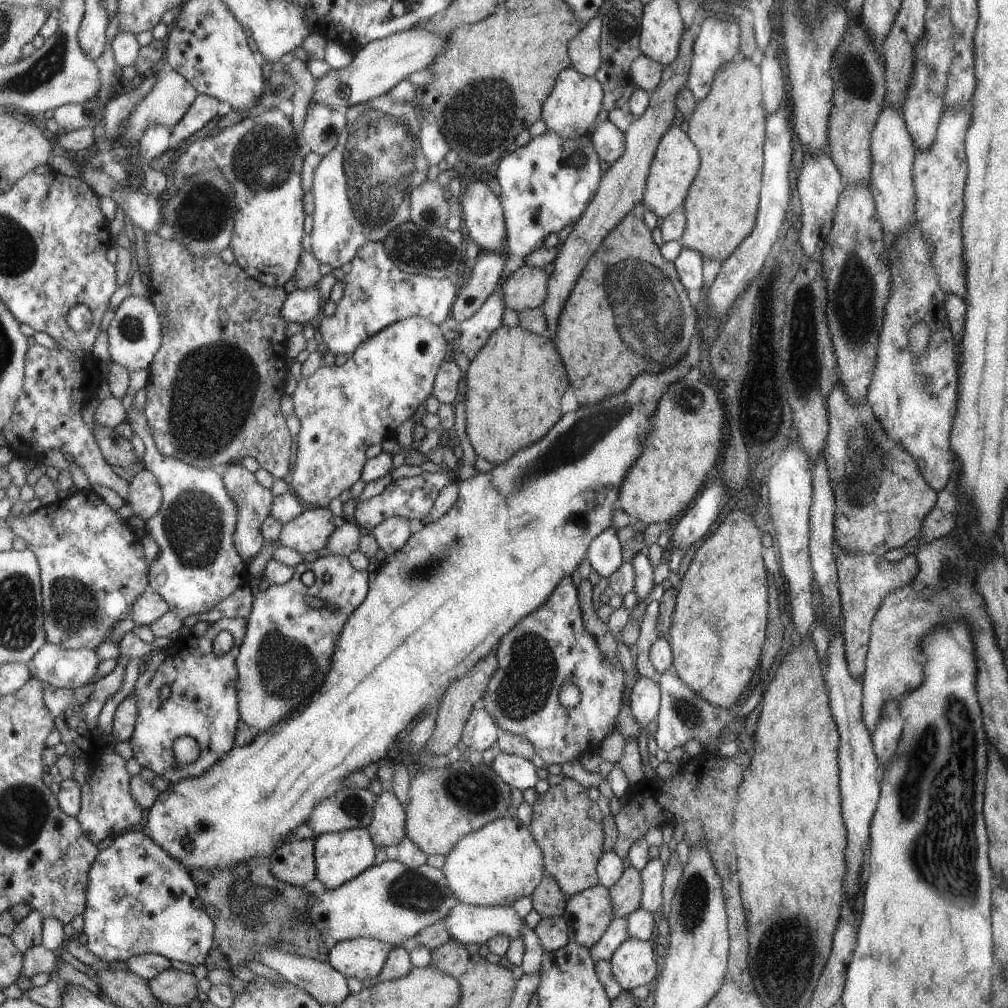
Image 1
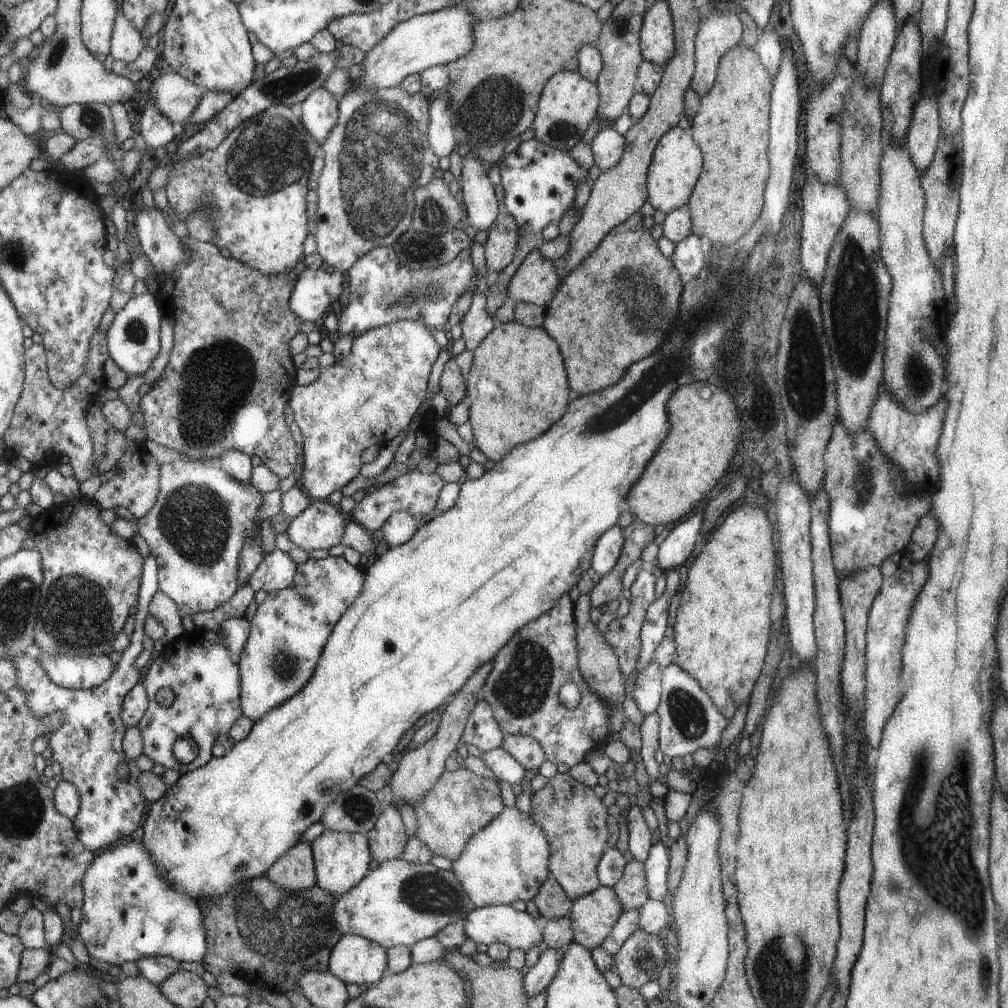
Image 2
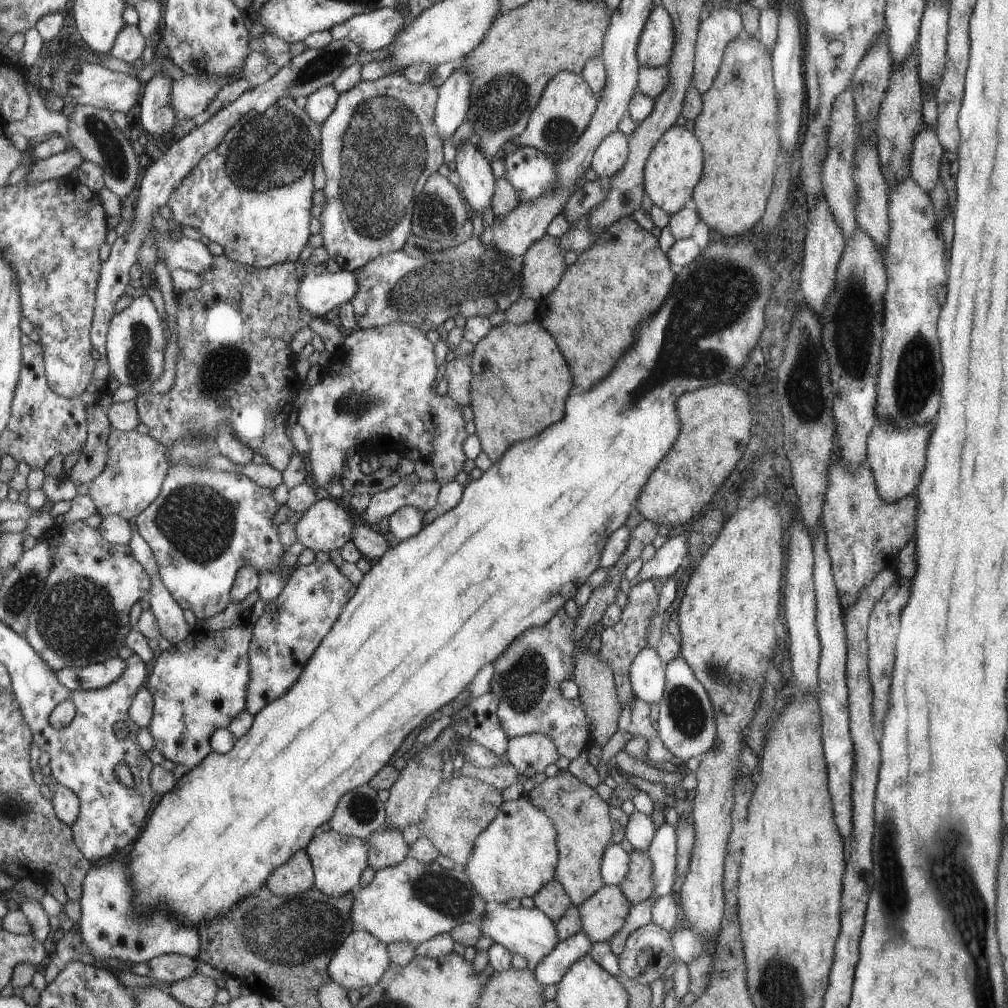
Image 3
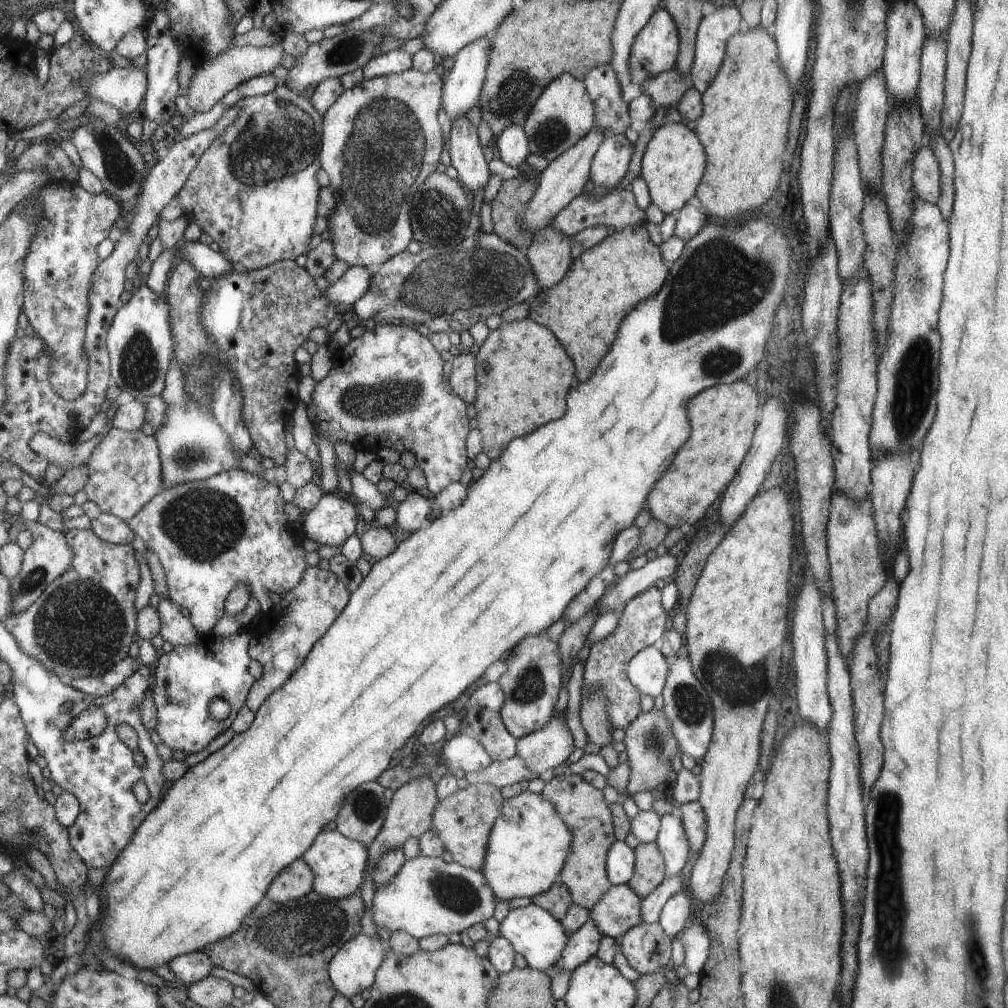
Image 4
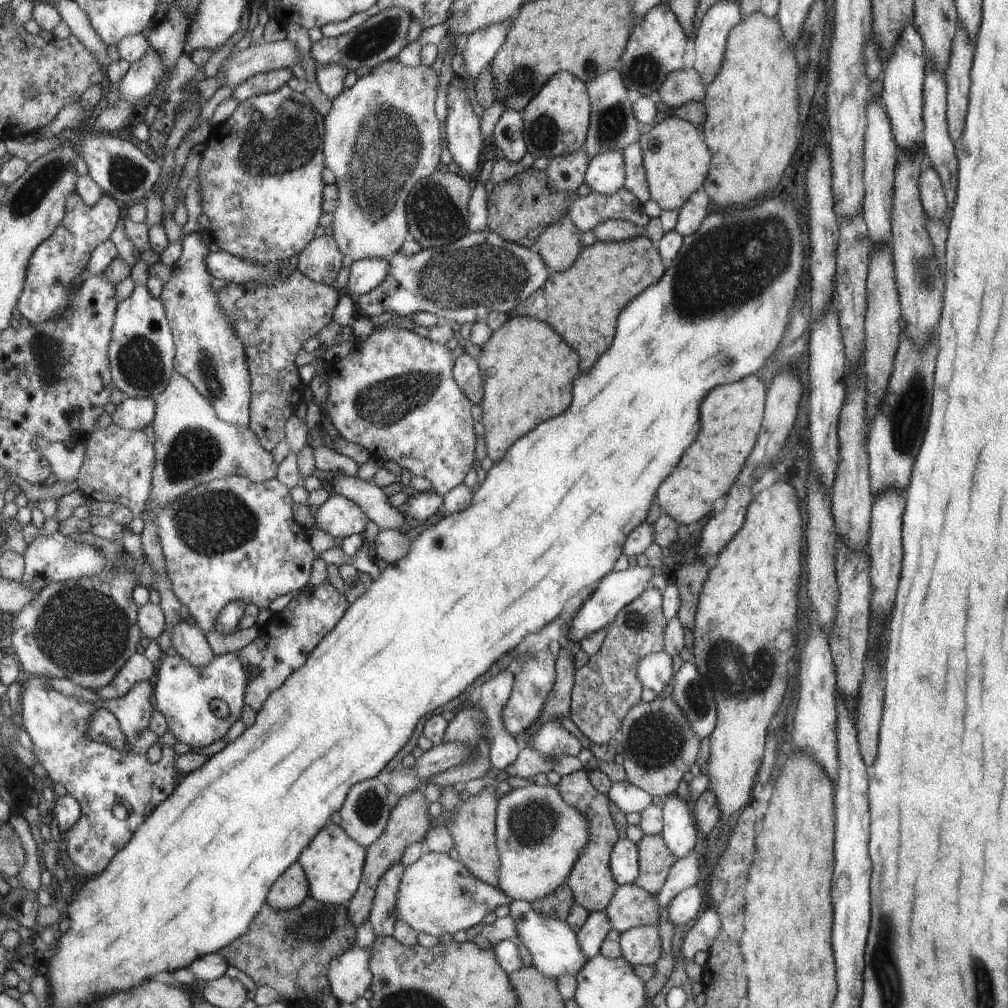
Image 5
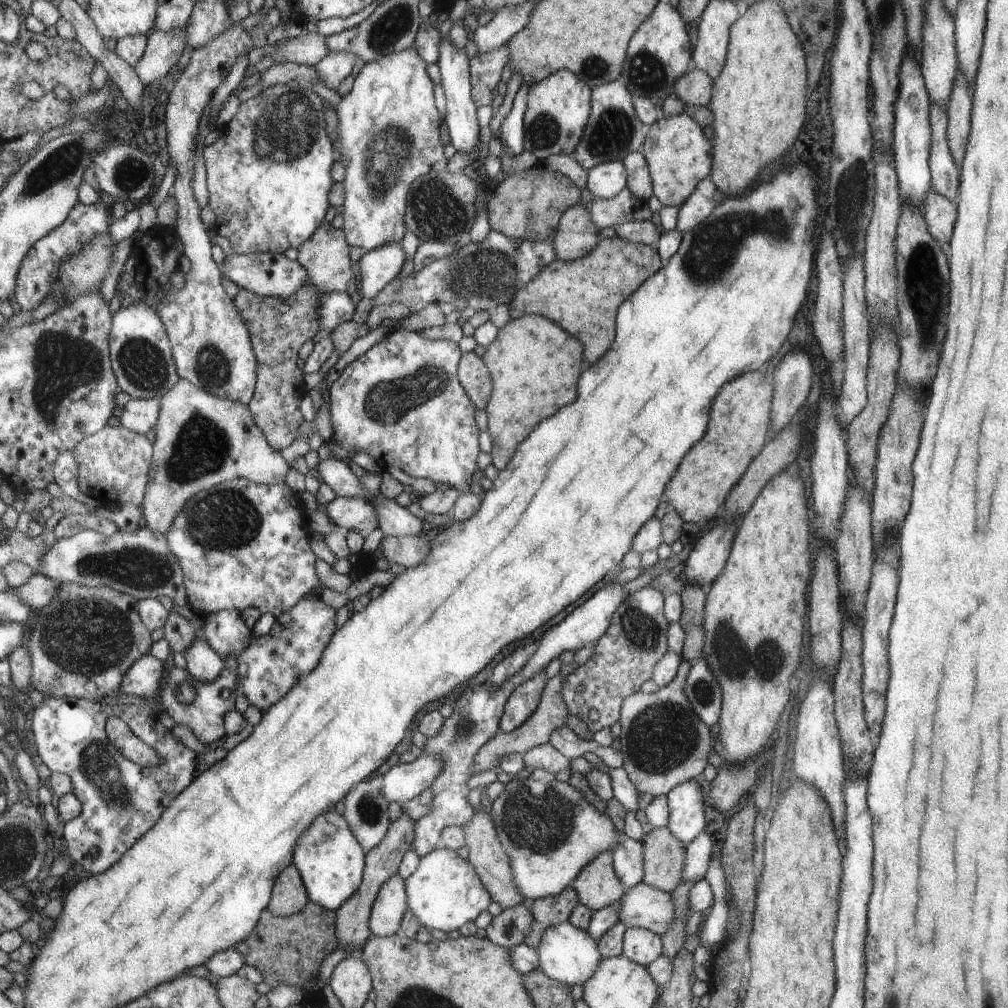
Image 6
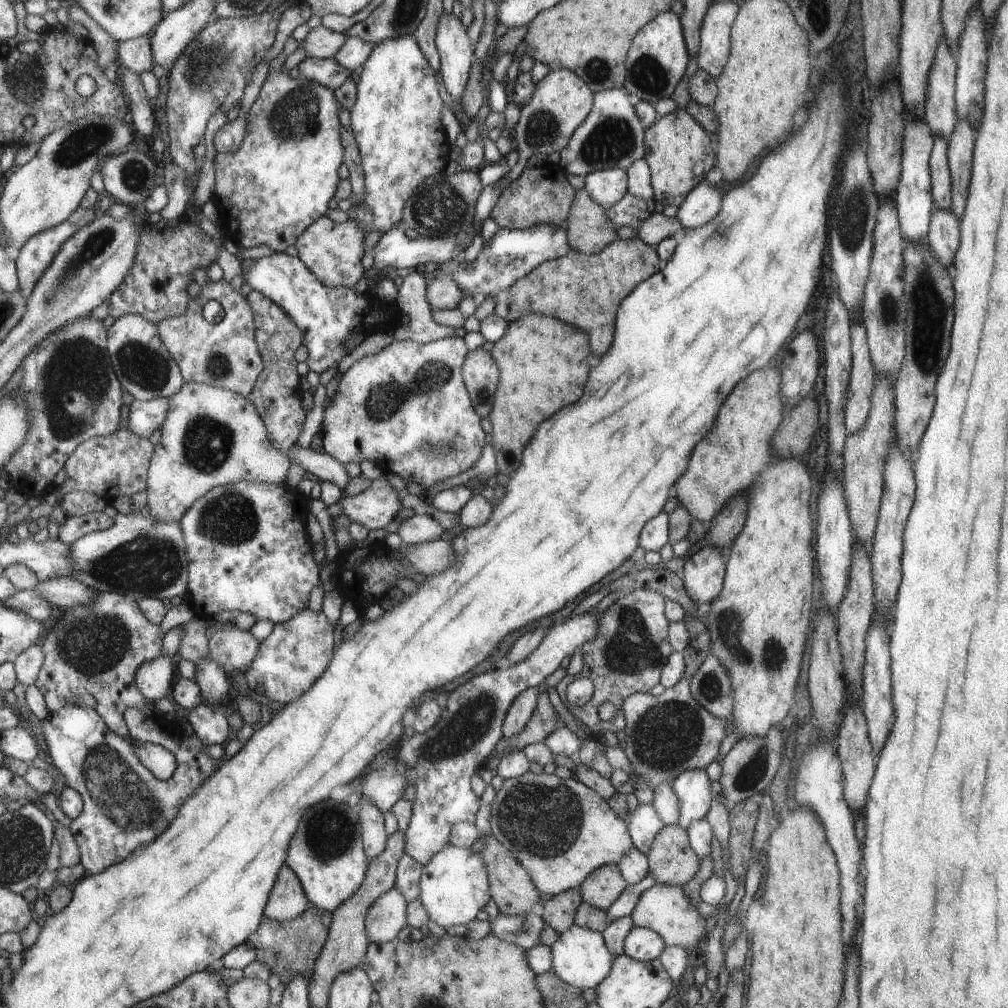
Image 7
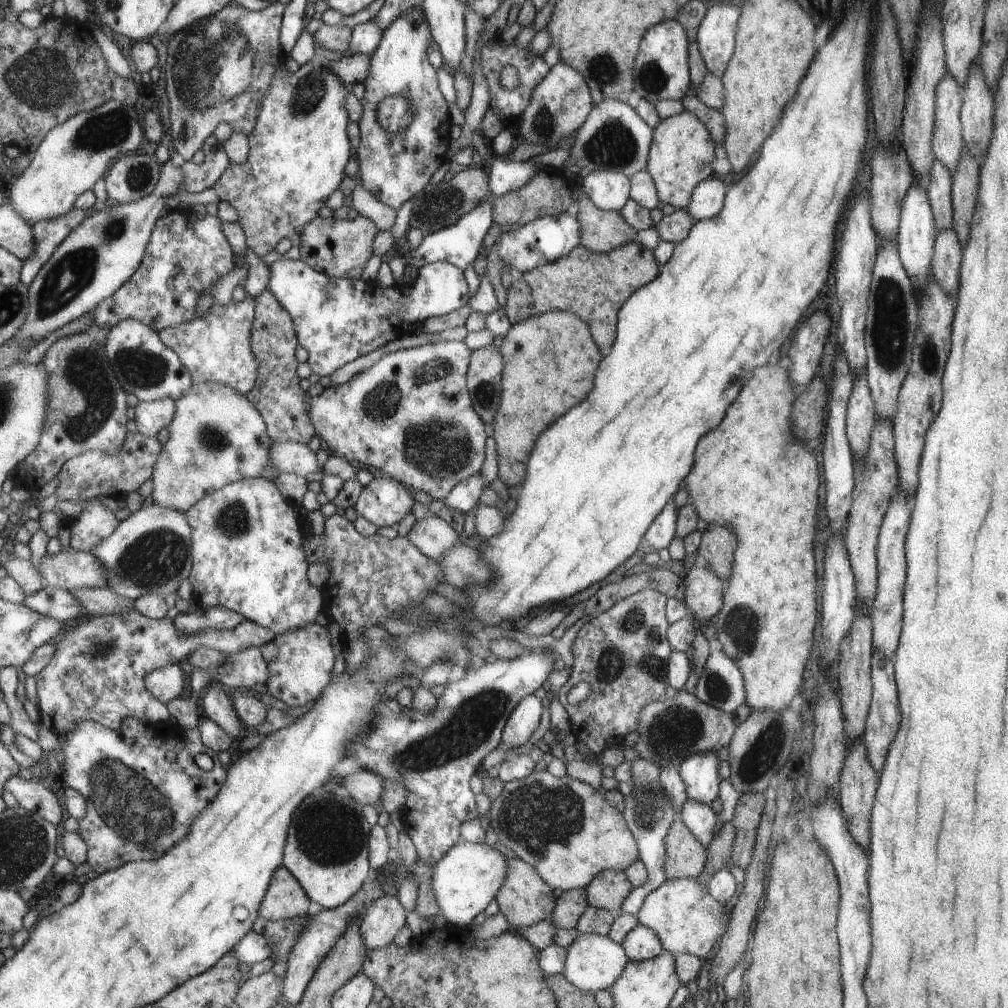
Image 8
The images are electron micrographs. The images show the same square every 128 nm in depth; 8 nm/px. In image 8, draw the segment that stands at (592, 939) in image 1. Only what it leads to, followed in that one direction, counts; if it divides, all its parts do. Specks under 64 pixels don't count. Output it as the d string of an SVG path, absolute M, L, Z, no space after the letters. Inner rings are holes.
M667 878L660 887L655 888L638 911L640 925L654 929L660 936L666 951L675 954L696 955L700 959L706 958L715 944L721 944L729 931L729 920L726 916L729 905L722 905L716 897L711 895L707 884L702 884L698 878Z

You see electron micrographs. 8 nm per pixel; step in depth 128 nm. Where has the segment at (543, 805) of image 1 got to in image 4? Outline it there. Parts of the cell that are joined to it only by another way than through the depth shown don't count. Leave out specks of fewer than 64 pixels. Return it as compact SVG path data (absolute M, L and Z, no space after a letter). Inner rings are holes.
M575 773L556 775L546 783L541 794L553 802L574 834L573 852L561 872L560 880L572 893L573 905L592 910L613 887L608 876L607 860L612 848L610 844L614 842L614 826L608 804L600 789Z

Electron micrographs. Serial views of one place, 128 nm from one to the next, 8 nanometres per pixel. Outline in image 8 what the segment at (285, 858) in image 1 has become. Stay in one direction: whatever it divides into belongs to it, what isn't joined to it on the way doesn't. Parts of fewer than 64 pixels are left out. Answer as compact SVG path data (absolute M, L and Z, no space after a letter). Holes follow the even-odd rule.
M282 864L274 871L258 916L269 921L300 917L308 912L310 901L297 877Z

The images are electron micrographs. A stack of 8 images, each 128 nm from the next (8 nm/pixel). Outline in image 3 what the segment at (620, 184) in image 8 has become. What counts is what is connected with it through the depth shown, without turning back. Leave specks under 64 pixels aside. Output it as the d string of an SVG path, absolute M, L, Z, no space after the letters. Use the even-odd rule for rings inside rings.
M616 130L606 136L593 155L592 170L600 178L612 178L625 167L629 158L629 136Z

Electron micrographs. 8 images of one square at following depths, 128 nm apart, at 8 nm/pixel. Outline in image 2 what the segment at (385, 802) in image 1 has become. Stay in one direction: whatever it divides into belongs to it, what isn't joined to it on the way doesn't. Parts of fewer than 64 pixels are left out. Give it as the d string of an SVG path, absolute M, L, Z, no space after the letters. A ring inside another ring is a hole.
M389 800L386 810L378 819L377 826L369 832L369 843L373 858L378 862L400 859L409 842L409 833L406 832L402 815Z

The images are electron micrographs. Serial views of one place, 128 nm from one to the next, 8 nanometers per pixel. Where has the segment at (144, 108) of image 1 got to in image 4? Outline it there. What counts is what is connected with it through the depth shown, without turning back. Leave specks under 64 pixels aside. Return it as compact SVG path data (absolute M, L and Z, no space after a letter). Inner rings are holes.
M246 45L234 47L228 52L222 52L221 55L214 56L213 60L199 64L192 80L190 80L190 86L186 90L187 108L194 110L195 113L208 112L227 92L230 92L245 80L272 73L281 64L283 52L281 45L266 47Z

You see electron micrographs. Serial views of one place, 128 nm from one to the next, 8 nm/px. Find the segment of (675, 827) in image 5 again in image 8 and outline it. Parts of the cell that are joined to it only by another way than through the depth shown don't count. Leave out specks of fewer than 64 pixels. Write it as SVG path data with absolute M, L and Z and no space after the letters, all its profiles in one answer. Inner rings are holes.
M717 751L700 752L684 758L679 767L682 782L686 784L687 800L698 800L702 804L711 804L719 796L722 779L718 774L720 759Z

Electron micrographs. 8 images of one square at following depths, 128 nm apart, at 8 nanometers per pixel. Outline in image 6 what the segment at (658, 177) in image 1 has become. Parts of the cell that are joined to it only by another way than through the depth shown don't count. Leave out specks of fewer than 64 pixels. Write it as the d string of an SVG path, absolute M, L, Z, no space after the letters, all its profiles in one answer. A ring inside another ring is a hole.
M684 113L661 116L650 125L646 135L643 155L648 164L653 194L664 207L679 207L693 194L702 178L710 174L712 146L702 134L702 128L693 117Z

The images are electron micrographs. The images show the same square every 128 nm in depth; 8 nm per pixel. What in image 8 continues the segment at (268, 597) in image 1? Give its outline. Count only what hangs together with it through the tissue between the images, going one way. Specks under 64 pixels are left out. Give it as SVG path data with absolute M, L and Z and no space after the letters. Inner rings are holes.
M318 623L306 624L296 632L275 636L273 643L278 648L278 656L268 663L271 675L267 684L267 693L277 700L286 702L292 708L316 700L332 680L332 666L336 652L332 648L330 639L328 630Z

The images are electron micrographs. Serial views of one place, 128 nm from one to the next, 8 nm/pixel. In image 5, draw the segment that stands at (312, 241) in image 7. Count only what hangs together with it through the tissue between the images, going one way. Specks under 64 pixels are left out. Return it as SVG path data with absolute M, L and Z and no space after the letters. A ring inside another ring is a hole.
M324 234L313 240L297 255L296 268L306 273L310 280L333 286L338 272L343 267L342 257L334 236Z

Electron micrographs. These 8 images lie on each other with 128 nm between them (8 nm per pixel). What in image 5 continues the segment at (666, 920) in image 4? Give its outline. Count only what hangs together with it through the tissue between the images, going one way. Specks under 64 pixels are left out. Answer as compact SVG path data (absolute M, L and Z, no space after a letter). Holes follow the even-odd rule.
M696 885L689 886L679 892L670 902L668 910L664 913L672 924L682 926L690 922L700 910L702 910L702 890Z

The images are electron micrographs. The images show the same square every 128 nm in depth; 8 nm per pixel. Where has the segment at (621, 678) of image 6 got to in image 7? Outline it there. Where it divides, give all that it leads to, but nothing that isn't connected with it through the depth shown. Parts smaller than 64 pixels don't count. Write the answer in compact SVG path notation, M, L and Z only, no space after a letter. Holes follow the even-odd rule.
M638 589L631 593L623 593L611 607L607 608L600 618L600 630L596 638L582 644L583 669L575 676L565 676L555 687L564 706L576 720L588 726L596 740L606 732L619 732L626 728L626 718L620 706L624 700L636 692L649 693L660 682L666 661L674 648L668 642L669 617L664 616L664 600L662 593ZM578 678L589 678L594 682L594 696L584 706L574 706L567 699L566 688ZM604 702L616 707L617 713L608 721L599 718L598 708Z

